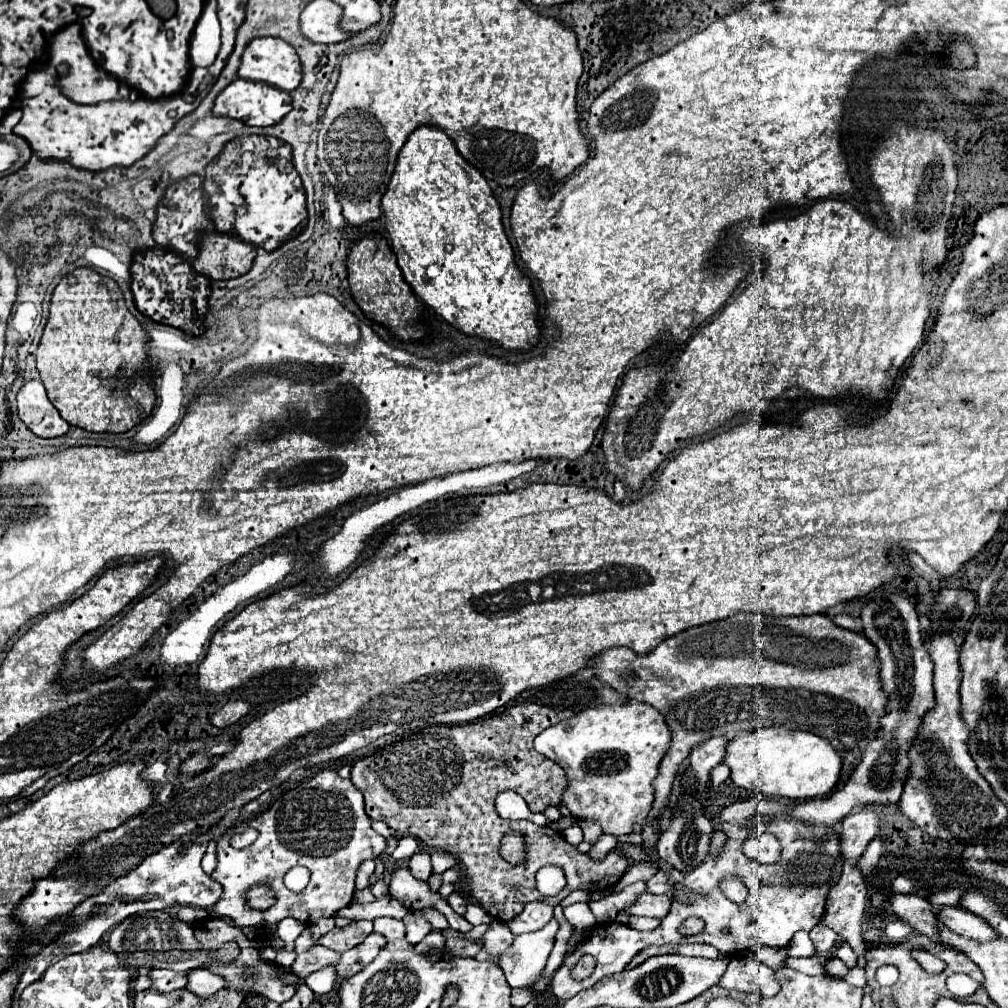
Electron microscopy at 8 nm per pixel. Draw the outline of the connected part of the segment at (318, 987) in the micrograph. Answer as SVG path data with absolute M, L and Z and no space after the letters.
M329 966L325 970L319 970L319 972L313 972L309 978L307 978L307 986L315 992L315 994L327 994L333 984L337 980L337 974L335 974L335 968Z

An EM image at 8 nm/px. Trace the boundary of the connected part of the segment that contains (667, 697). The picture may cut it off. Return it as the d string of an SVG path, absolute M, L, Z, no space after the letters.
M739 612L725 620L693 626L691 630L683 630L683 634L665 638L647 654L635 654L633 650L623 646L607 648L605 652L591 658L589 666L595 672L597 680L609 684L621 696L627 694L627 698L631 700L639 700L657 708L671 730L671 746L661 760L659 776L653 782L655 802L641 832L645 850L655 850L659 840L655 818L659 818L669 802L671 782L679 764L699 742L707 742L707 738L715 738L727 732L735 734L749 732L761 726L785 726L791 730L807 730L827 740L839 740L845 750L855 750L865 746L879 734L881 726L875 726L875 722L887 712L889 698L889 694L881 686L879 654L873 642L867 640L863 632L853 632L837 626L827 614L775 618Z

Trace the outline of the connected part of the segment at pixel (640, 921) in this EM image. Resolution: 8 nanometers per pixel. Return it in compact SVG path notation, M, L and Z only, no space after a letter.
M631 916L629 918L629 926L637 928L637 930L653 930L661 924L659 918L641 918L641 916Z

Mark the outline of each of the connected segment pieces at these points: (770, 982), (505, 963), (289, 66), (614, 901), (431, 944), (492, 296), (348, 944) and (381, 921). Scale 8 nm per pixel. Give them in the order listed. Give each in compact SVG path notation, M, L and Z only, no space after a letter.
M749 954L731 958L725 974L719 980L719 986L729 992L735 990L761 996L775 996L779 992L779 982L775 980L775 972Z
M551 918L545 928L513 938L513 944L499 958L499 966L503 968L511 988L533 990L533 984L539 980L553 948L557 928L557 920Z
M253 38L245 46L237 76L291 92L301 82L301 62L285 40Z
M635 882L627 886L623 892L609 894L597 902L589 902L589 908L595 914L597 922L611 922L611 916L619 914L625 906L629 906L635 900L635 896L639 896L639 892L643 890L645 890L645 882Z
M431 930L431 932L423 938L423 942L419 942L419 944L413 946L413 952L415 952L415 954L429 954L429 952L433 952L433 950L443 950L443 948L445 948L445 938L441 936L441 932Z
M419 126L405 142L405 146L401 148L399 156L397 156L397 164L395 164L395 172L389 180L387 192L381 198L381 208L383 208L383 216L385 216L385 228L389 232L391 238L391 250L397 256L397 264L403 272L403 278L409 282L409 286L413 288L413 292L427 302L429 306L435 308L437 314L441 314L449 324L453 324L455 328L463 330L465 334L473 334L473 336L481 336L487 340L493 340L497 344L501 344L507 350L529 350L537 338L539 338L539 328L537 328L537 302L531 294L531 284L529 280L519 272L515 260L513 260L513 248L505 236L503 224L501 224L501 210L497 200L493 198L493 192L487 184L487 180L483 178L483 174L473 168L469 162L465 162L465 158L457 152L455 144L451 142L451 138L437 126Z
M355 920L349 926L341 928L341 930L331 930L325 936L319 938L319 944L335 950L335 952L345 952L357 944L363 942L363 938L371 932L371 922L365 920Z
M375 918L373 926L375 926L375 932L383 934L387 940L397 940L397 938L405 936L403 922L395 920L395 918Z

